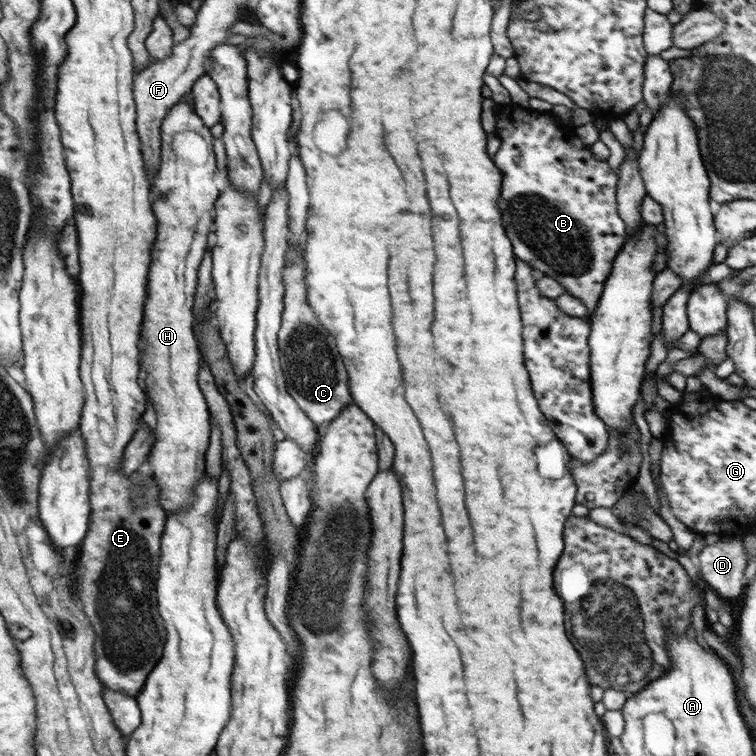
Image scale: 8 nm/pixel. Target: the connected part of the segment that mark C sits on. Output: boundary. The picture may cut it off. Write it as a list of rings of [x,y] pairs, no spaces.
[[[306,236],[295,246],[289,246],[284,256],[283,279],[286,285],[285,307],[279,328],[278,350],[280,366],[290,397],[316,425],[333,421],[341,410],[354,403],[349,378],[335,338],[318,322],[309,305],[306,288]]]

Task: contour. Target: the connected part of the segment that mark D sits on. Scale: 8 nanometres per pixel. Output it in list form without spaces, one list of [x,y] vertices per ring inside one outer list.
[[[724,535],[724,537],[725,539],[716,542],[716,544],[702,548],[700,554],[698,554],[698,560],[700,560],[699,574],[705,579],[703,583],[715,590],[718,597],[721,599],[736,599],[748,584],[745,578],[748,561],[747,548],[743,541],[744,536]]]

